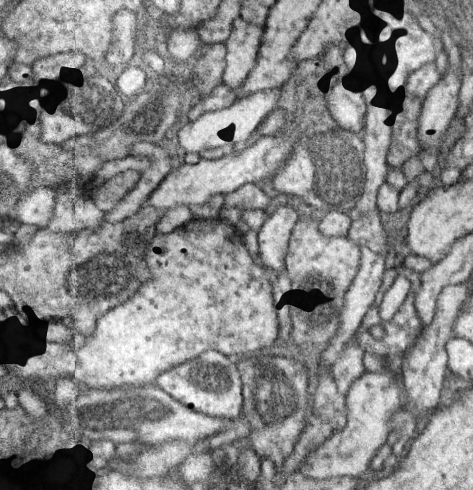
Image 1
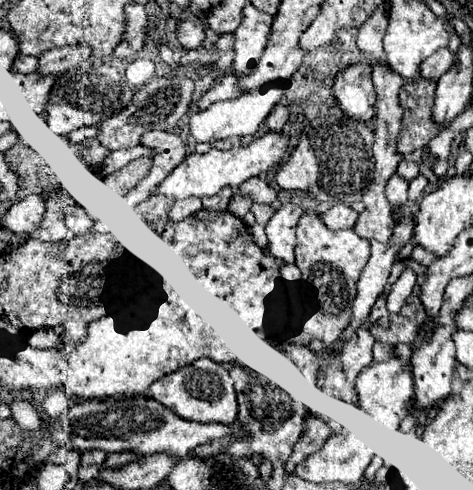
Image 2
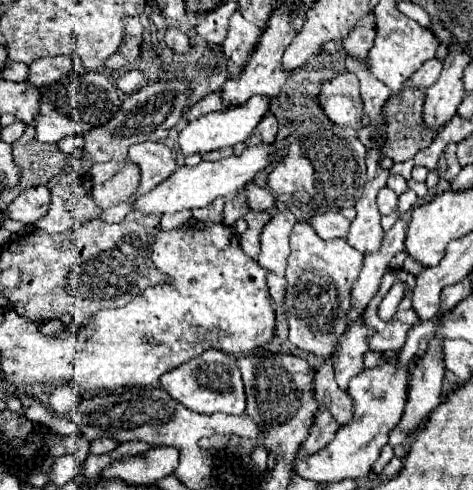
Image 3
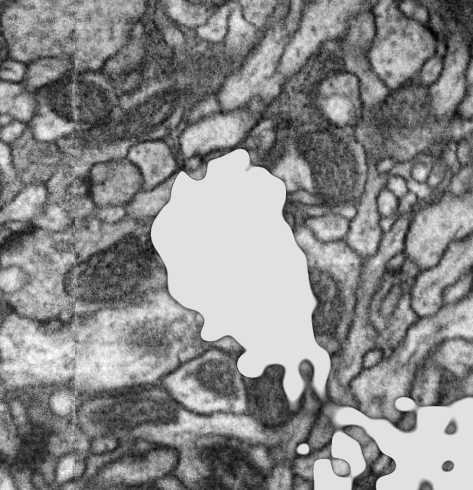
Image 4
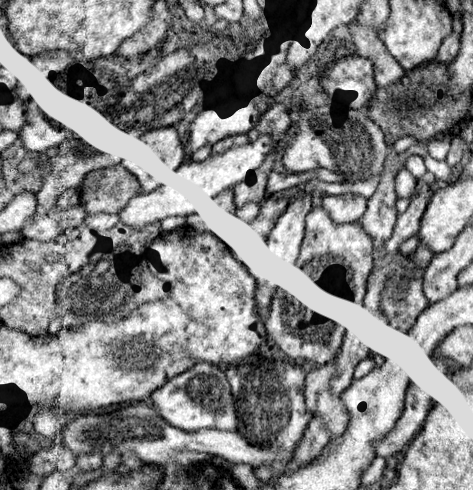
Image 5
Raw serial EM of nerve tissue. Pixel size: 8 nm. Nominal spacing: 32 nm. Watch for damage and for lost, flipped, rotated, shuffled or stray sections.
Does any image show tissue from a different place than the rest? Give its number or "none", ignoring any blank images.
none

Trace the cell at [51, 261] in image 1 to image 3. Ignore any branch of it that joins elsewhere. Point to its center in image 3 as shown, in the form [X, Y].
[96, 266]

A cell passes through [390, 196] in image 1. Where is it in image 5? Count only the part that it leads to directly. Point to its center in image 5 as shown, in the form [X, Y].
[406, 188]

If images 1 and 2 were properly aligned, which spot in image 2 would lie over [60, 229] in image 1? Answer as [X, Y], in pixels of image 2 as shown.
[52, 238]

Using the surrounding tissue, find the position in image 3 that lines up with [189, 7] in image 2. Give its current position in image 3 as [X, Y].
[179, 17]

